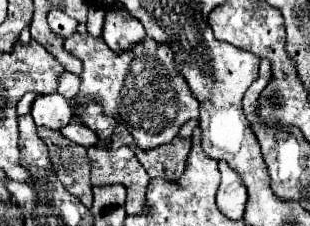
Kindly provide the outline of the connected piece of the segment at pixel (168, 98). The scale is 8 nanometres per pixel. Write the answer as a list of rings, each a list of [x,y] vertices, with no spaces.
[[[73,34],[71,38],[65,40],[65,50],[83,62],[83,72],[79,74],[81,88],[79,88],[77,98],[91,98],[91,100],[99,102],[107,116],[115,118],[131,132],[131,136],[135,138],[135,144],[139,148],[151,150],[155,146],[167,144],[179,134],[179,128],[185,122],[199,120],[199,102],[191,96],[185,78],[177,72],[173,54],[167,46],[157,44],[151,38],[145,38],[145,42],[133,46],[131,50],[127,50],[123,54],[115,54],[109,50],[109,46],[103,42],[103,38],[93,38],[89,34],[87,36]]]

